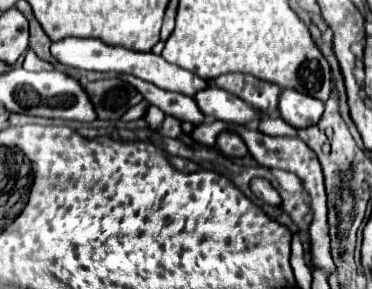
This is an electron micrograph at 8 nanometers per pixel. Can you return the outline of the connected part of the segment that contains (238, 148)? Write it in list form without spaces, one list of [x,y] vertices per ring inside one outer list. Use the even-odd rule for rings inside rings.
[[[220,133],[218,135],[218,151],[226,157],[244,157],[248,153],[244,141],[236,133]]]

